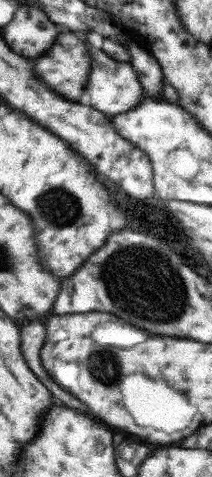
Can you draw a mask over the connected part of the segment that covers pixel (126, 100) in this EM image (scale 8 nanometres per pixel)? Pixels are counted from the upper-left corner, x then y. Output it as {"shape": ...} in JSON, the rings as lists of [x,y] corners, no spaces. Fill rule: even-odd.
{"shape":[[[84,38],[84,40],[87,42],[92,57],[92,70],[85,92],[90,97],[90,104],[108,115],[119,115],[141,105],[147,95],[146,89],[142,87],[139,74],[133,69],[131,63],[116,62],[116,59],[112,58],[111,55],[94,48],[88,42],[88,38]]]}

